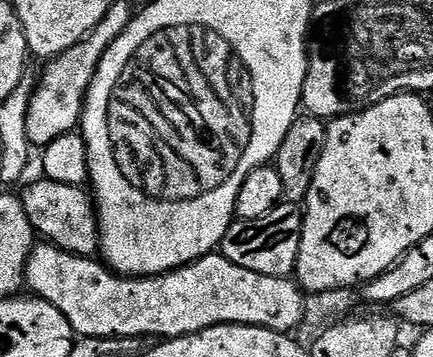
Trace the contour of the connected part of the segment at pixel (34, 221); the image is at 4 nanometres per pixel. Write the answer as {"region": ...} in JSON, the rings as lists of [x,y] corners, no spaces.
{"region":[[[47,178],[39,179],[22,192],[26,218],[30,218],[33,233],[40,235],[41,232],[47,243],[56,245],[63,252],[95,257],[100,246],[100,225],[93,197],[83,187],[66,186]]]}

